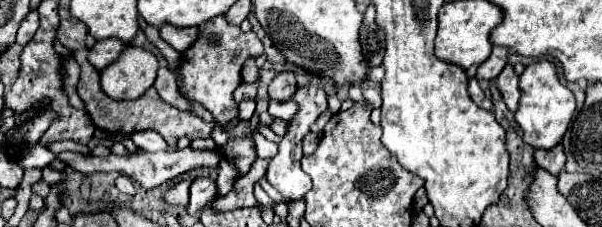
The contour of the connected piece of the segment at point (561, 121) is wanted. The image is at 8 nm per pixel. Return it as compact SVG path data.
M537 61L527 65L519 85L521 85L521 101L519 101L519 109L515 111L515 121L523 131L523 141L533 149L545 149L545 151L535 151L535 163L547 169L549 173L559 175L561 169L565 167L565 153L559 143L573 119L575 97L565 85L561 85L555 65L549 61Z

